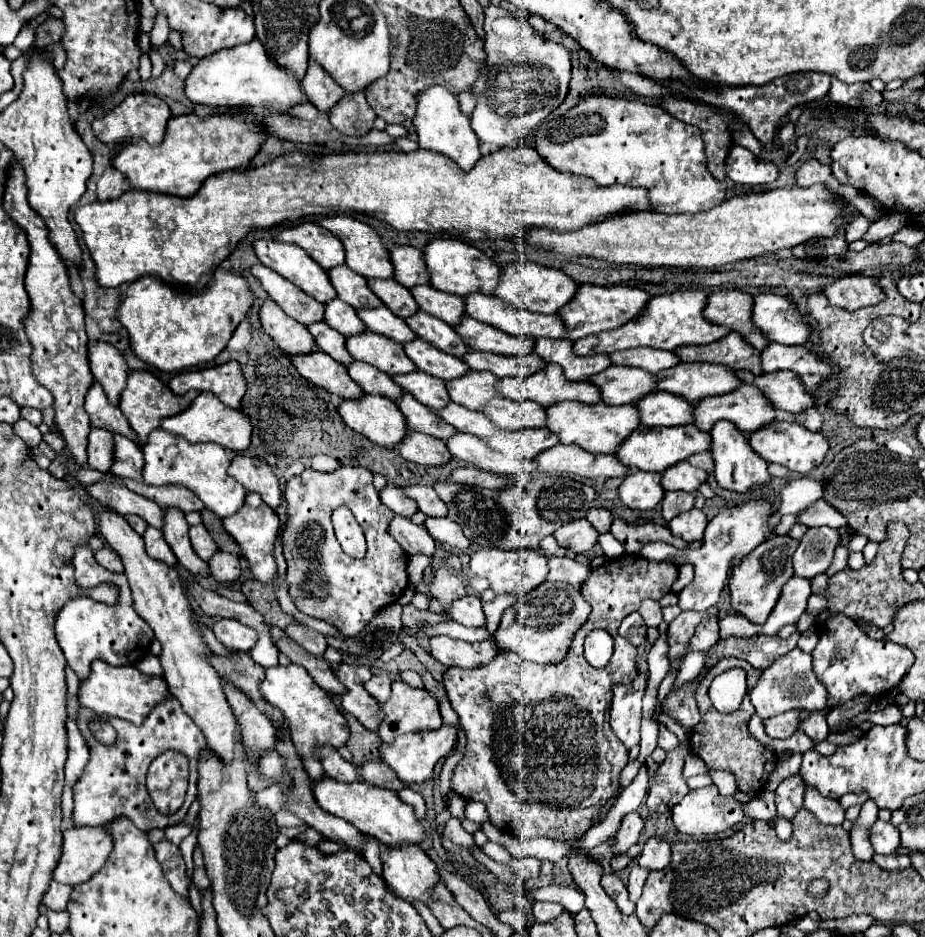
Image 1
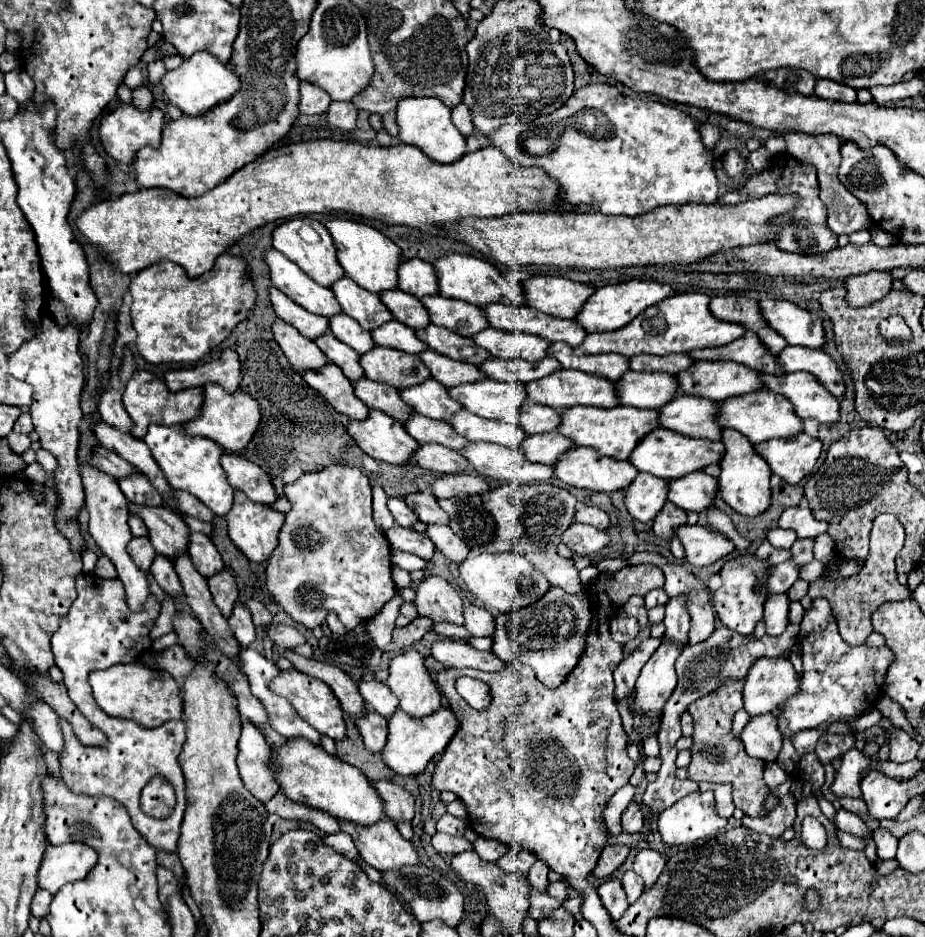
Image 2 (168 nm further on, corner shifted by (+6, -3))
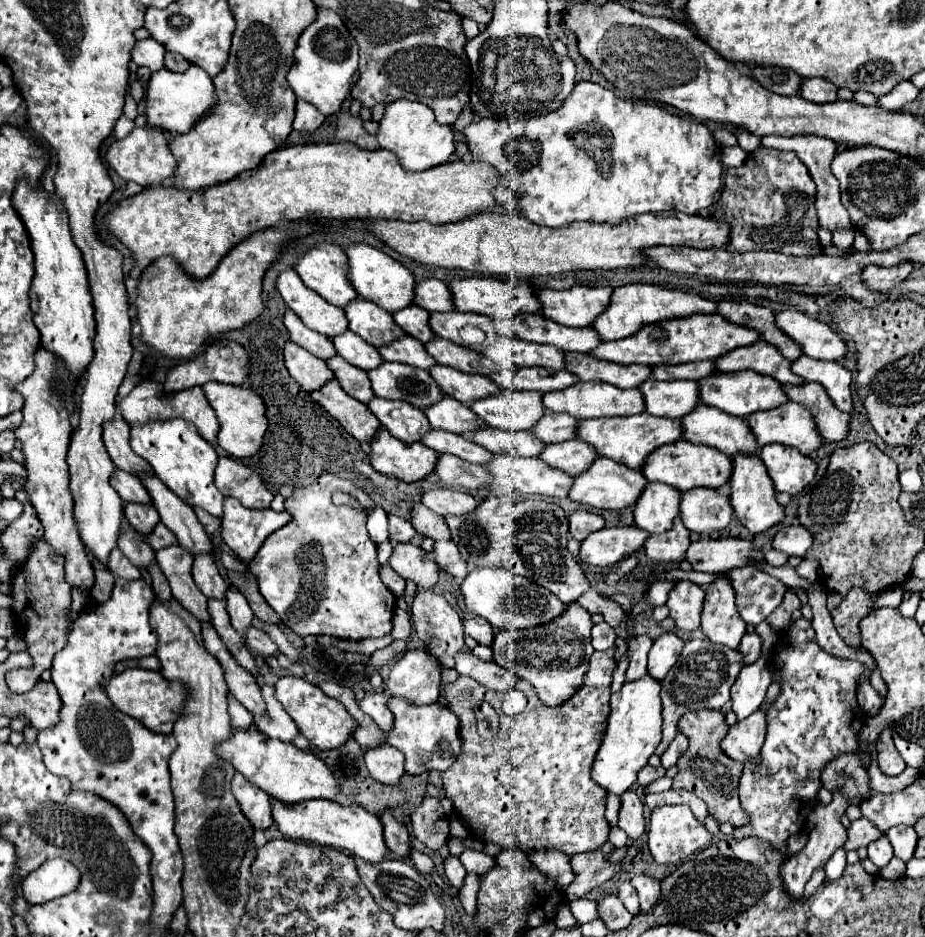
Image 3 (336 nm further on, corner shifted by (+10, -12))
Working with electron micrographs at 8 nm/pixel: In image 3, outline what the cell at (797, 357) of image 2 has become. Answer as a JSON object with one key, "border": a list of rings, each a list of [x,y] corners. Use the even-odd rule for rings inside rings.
{"border":[[[798,357],[792,361],[792,373],[804,381],[816,381],[824,385],[830,399],[840,411],[852,411],[852,373],[836,361],[818,361],[812,357]]]}

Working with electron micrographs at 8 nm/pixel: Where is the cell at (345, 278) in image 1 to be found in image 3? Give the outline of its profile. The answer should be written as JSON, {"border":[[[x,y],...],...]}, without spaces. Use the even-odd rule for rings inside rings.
{"border":[[[356,297],[344,307],[344,313],[350,323],[350,331],[360,335],[366,343],[380,347],[404,335],[404,331],[394,323],[392,315],[380,309],[376,303]]]}

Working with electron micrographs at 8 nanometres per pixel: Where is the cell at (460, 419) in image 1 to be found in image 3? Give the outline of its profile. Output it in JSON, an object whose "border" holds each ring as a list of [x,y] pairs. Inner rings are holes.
{"border":[[[476,429],[470,433],[470,441],[482,445],[490,453],[510,453],[520,457],[538,457],[544,449],[542,441],[536,441],[530,431],[502,431],[502,429]]]}

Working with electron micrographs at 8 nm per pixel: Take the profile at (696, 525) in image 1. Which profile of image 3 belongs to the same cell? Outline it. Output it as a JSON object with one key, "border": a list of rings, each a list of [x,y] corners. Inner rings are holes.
{"border":[[[700,539],[700,541],[692,541],[688,551],[686,551],[686,559],[692,565],[694,571],[702,571],[702,573],[726,573],[734,567],[744,567],[748,565],[750,559],[762,561],[762,551],[758,551],[750,541],[744,539]]]}

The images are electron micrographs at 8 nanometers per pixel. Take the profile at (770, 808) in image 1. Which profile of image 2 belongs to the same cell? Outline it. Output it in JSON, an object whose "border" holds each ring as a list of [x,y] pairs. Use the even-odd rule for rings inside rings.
{"border":[[[700,782],[699,791],[714,792],[714,806],[716,812],[722,818],[730,818],[734,812],[734,804],[732,804],[732,785],[731,784],[718,784],[710,782]]]}

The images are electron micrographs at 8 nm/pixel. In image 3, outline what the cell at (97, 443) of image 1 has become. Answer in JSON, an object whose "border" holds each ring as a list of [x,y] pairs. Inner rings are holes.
{"border":[[[116,469],[110,477],[112,487],[120,493],[122,501],[140,501],[140,503],[150,503],[150,495],[146,491],[146,487],[140,483],[138,477],[134,477],[132,473],[126,473],[122,469]]]}

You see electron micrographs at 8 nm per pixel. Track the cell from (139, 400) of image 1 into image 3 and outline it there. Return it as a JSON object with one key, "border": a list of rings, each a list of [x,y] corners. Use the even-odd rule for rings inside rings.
{"border":[[[144,379],[132,389],[132,393],[128,397],[124,397],[120,401],[120,411],[122,411],[122,417],[130,425],[146,425],[150,421],[168,421],[168,419],[180,417],[184,421],[190,421],[198,429],[198,433],[210,443],[216,443],[216,433],[218,433],[218,427],[220,427],[208,399],[204,397],[202,387],[192,387],[192,389],[180,391],[180,393],[168,395],[168,393],[164,393],[162,383],[156,383],[152,379]]]}

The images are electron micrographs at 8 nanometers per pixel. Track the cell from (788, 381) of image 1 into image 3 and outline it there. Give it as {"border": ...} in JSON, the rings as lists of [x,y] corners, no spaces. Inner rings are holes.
{"border":[[[804,383],[804,385],[784,385],[784,393],[790,401],[804,405],[820,431],[824,441],[842,441],[848,435],[850,413],[844,413],[834,407],[826,389],[820,383]]]}

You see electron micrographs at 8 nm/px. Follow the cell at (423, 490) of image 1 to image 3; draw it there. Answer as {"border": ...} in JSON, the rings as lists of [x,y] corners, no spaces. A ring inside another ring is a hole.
{"border":[[[416,503],[412,507],[412,525],[414,529],[424,535],[424,537],[430,537],[434,541],[438,539],[450,539],[450,533],[448,533],[448,525],[444,521],[444,517],[436,515],[434,511],[430,511],[428,507],[424,507],[422,503]]]}

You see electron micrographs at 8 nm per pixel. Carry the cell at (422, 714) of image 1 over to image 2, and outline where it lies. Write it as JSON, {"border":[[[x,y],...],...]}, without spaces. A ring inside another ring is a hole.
{"border":[[[408,650],[392,658],[388,686],[398,696],[400,708],[410,716],[428,716],[440,708],[440,692],[424,666],[424,656]]]}

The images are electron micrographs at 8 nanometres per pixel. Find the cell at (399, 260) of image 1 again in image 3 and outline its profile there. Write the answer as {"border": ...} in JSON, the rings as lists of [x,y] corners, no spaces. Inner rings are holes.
{"border":[[[424,279],[414,287],[414,303],[426,311],[452,311],[452,295],[448,293],[446,281]]]}

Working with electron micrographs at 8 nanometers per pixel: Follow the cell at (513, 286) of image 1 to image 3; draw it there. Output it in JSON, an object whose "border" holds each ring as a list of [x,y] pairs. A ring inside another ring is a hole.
{"border":[[[572,287],[572,289],[562,289],[562,291],[556,291],[556,289],[536,291],[536,297],[542,303],[540,313],[546,319],[552,319],[566,327],[588,327],[602,313],[602,309],[606,309],[610,295],[612,295],[610,287]]]}

